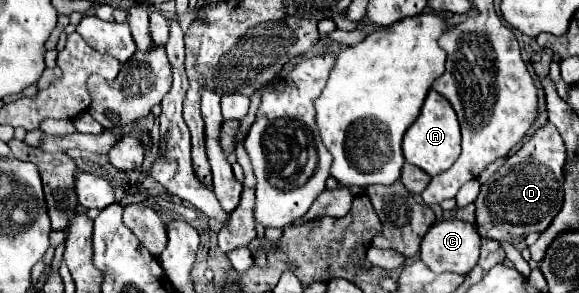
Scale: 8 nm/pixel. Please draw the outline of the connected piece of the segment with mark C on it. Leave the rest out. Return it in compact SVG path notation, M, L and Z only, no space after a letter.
M446 219L446 221L434 223L428 229L428 233L424 235L422 247L420 247L420 259L436 273L450 271L450 273L466 275L478 261L480 243L482 243L482 239L472 223L460 221L460 219Z

